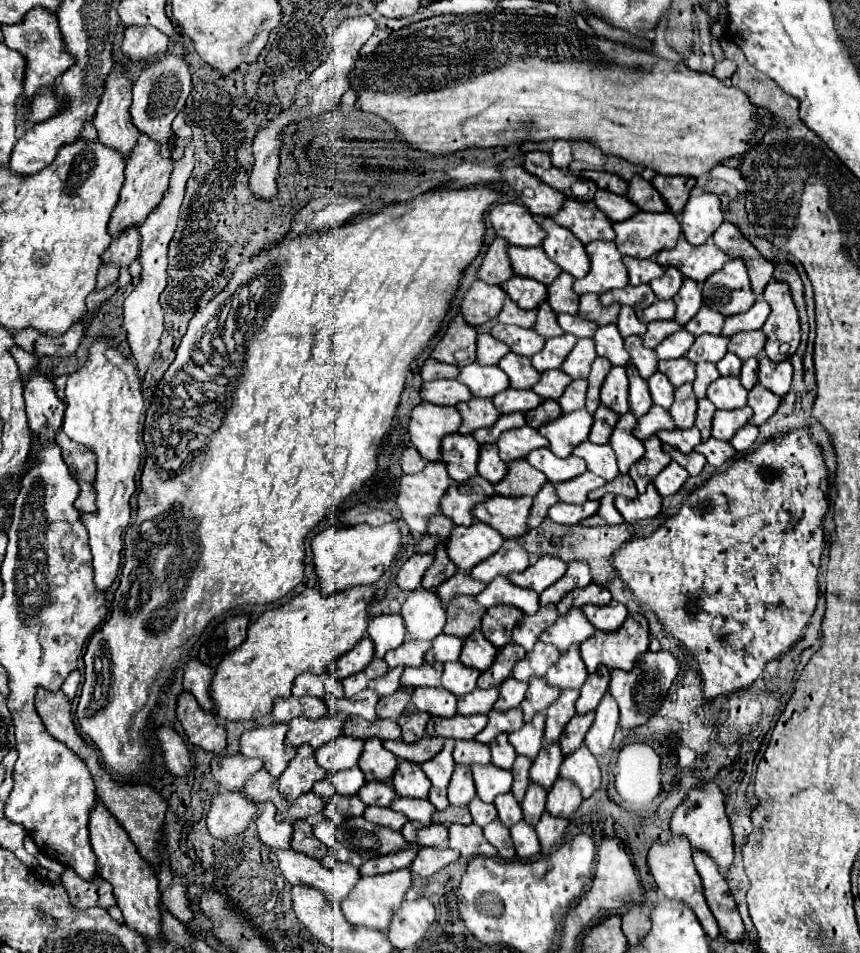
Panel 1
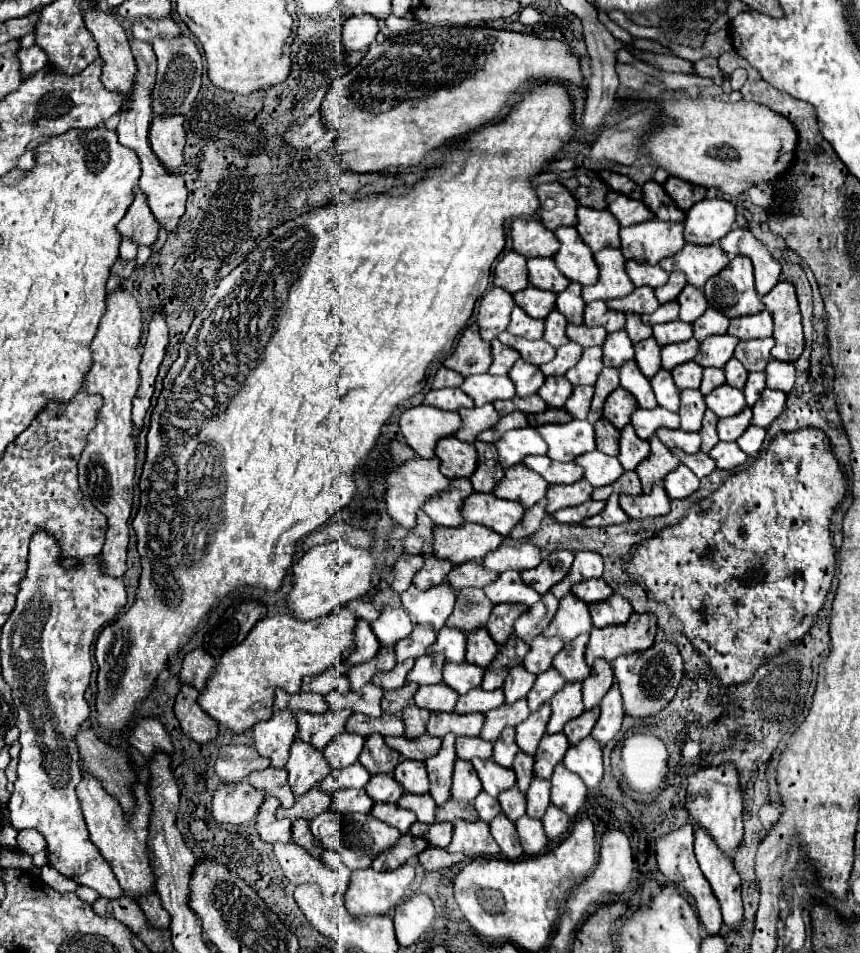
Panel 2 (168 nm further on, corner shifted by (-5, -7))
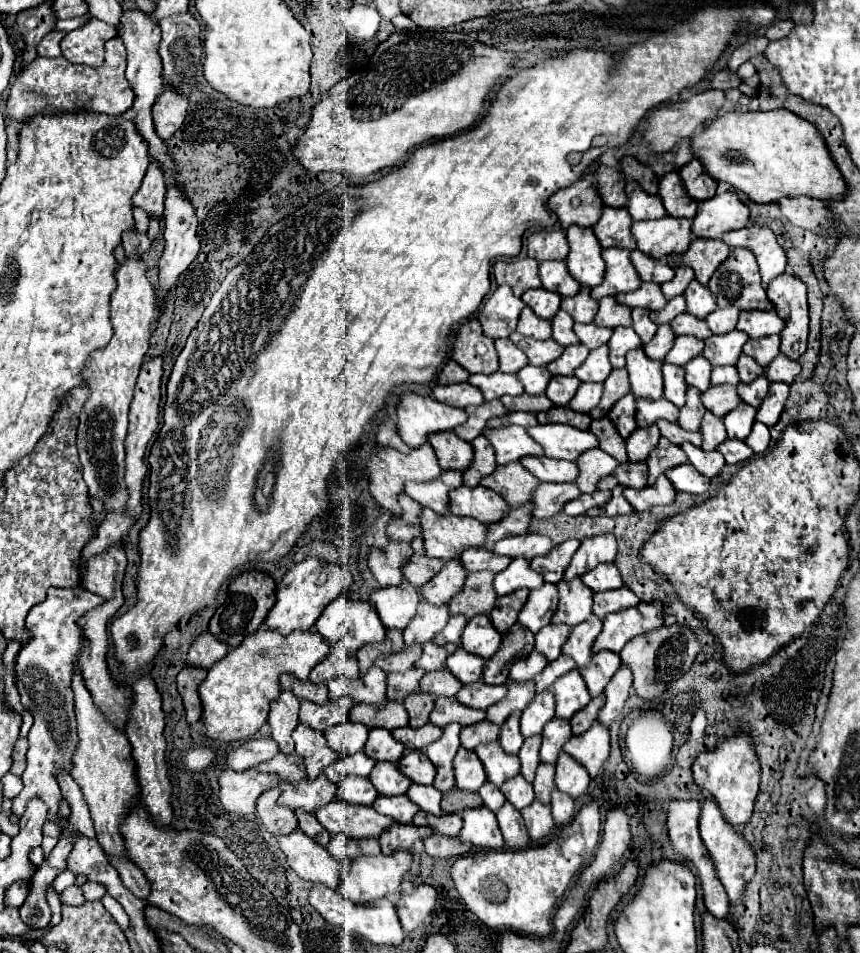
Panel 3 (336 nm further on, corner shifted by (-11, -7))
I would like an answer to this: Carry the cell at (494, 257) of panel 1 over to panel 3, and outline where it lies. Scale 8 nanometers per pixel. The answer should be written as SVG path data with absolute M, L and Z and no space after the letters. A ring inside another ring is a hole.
M499 258L493 264L497 284L509 284L517 296L529 288L539 288L541 280L537 274L539 262L531 258Z

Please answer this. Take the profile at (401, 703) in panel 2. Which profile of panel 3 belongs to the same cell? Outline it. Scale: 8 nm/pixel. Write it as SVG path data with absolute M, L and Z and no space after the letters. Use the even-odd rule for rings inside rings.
M411 668L411 670L405 670L403 674L389 674L387 676L387 700L403 702L411 692L417 690L423 674L425 670L421 668Z

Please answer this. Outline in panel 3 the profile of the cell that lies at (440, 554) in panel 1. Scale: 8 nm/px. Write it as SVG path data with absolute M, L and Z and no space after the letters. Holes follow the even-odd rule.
M415 538L415 542L411 542L413 554L407 562L403 562L403 576L413 584L413 586L423 586L425 582L429 582L441 568L443 568L443 560L439 558L427 558L423 552L423 542L421 538Z

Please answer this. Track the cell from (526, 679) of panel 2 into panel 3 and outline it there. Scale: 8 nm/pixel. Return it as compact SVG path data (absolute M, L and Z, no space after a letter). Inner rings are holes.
M533 650L527 658L515 660L511 664L509 670L509 678L515 682L525 682L525 680L533 680L543 668L547 666L547 658L543 658L541 654L537 654L537 650Z

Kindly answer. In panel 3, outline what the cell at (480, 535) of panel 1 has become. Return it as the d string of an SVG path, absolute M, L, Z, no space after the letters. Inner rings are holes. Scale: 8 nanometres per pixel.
M423 508L419 514L423 522L425 554L431 558L453 560L471 546L483 546L487 540L487 526L473 518L459 518L453 514L435 514Z

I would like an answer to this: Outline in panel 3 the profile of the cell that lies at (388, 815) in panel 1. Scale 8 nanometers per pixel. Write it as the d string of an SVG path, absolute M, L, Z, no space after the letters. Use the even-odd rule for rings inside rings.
M401 794L399 798L387 798L387 796L377 796L373 802L373 808L379 814L391 816L395 822L401 824L409 824L413 820L413 816L417 814L419 806L415 806L415 802L411 802L407 798L407 794Z

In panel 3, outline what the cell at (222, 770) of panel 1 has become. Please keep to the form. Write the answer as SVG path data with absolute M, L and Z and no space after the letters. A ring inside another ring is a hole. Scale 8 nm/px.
M267 736L267 738L253 738L253 740L247 740L243 742L237 750L233 750L227 758L227 766L231 770L249 770L265 760L271 760L273 756L279 754L279 746L277 742Z

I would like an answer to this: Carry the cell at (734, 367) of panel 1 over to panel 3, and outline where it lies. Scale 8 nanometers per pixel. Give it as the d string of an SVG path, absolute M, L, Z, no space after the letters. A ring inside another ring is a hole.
M741 354L739 362L737 362L737 370L739 370L739 376L741 376L741 382L749 384L753 382L759 374L763 374L763 366L759 366L755 360L751 360L751 356L747 354Z

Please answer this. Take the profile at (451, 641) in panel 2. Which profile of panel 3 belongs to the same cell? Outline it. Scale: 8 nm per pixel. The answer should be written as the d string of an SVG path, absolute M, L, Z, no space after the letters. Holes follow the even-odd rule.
M451 616L447 626L443 628L443 636L447 642L453 642L453 644L461 644L461 634L463 634L463 628L467 624L467 618L463 616Z

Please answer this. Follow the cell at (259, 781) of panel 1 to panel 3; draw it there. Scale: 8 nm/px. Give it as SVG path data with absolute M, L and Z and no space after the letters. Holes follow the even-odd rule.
M277 754L275 758L263 762L257 766L261 772L273 772L277 774L281 780L287 780L291 784L297 784L299 780L303 780L305 774L305 766L303 766L303 758L299 758L299 754Z

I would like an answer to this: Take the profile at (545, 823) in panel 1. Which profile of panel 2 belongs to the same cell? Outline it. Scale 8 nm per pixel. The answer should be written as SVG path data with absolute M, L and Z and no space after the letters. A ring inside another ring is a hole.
M551 804L551 806L547 808L547 812L545 812L545 816L543 816L543 830L545 830L545 836L547 836L549 840L561 838L561 836L567 832L569 824L571 824L569 816L567 816L565 812L561 812L557 806Z

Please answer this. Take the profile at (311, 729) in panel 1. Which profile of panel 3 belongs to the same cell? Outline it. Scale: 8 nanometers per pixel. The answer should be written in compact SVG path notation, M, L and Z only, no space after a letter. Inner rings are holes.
M343 696L337 700L329 700L327 704L319 706L307 700L301 700L301 710L299 710L299 720L313 730L323 732L329 726L335 726L339 722L345 722L349 718L349 710L353 708L353 700Z

